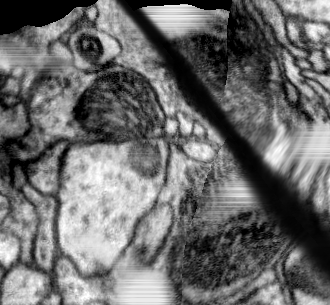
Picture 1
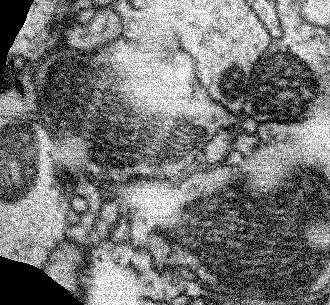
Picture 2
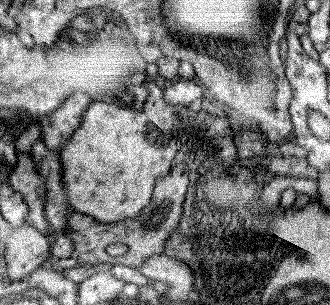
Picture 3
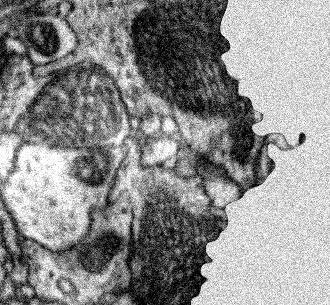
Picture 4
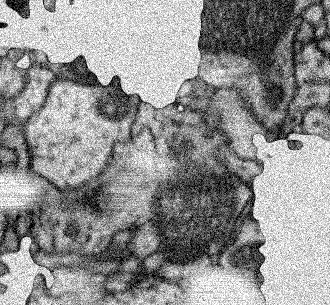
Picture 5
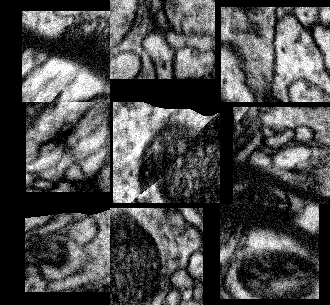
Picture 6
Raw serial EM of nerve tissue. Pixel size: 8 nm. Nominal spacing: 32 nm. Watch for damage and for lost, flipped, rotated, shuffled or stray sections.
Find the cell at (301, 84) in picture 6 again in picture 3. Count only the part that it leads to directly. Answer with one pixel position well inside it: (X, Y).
(320, 125)

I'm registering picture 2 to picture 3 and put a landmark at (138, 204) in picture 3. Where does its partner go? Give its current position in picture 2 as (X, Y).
(184, 32)

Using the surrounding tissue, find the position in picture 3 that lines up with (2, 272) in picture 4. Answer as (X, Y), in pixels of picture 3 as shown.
(42, 246)

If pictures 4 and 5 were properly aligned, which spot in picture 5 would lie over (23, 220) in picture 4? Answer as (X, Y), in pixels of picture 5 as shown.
(41, 156)

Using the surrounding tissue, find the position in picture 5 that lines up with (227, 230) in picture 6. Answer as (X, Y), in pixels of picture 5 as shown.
(215, 228)

